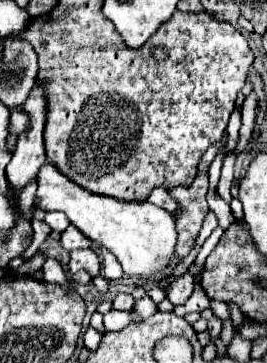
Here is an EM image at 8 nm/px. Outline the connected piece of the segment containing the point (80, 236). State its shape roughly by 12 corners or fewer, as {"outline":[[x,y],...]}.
{"outline":[[76,227],[62,233],[60,243],[66,251],[90,247],[88,239]]}

